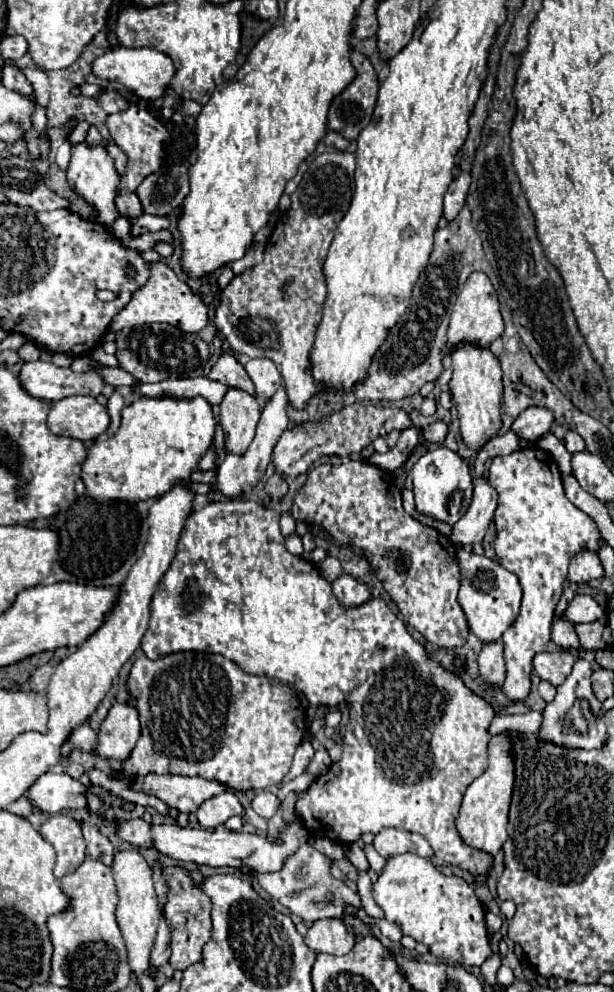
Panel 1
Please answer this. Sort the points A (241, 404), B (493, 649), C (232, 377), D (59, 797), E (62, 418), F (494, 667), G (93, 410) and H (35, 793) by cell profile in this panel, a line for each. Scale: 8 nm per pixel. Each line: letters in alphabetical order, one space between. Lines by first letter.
A
B F
C
D H
E G

